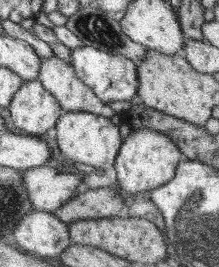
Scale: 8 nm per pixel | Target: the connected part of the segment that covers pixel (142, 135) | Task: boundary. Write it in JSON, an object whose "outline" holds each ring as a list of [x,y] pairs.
{"outline":[[[152,128],[132,130],[123,139],[114,162],[112,176],[114,180],[118,181],[118,185],[123,192],[139,194],[139,192],[144,192],[145,190],[152,191],[154,188],[169,182],[170,178],[173,178],[177,165],[184,158],[181,153],[174,140],[161,131]]]}

